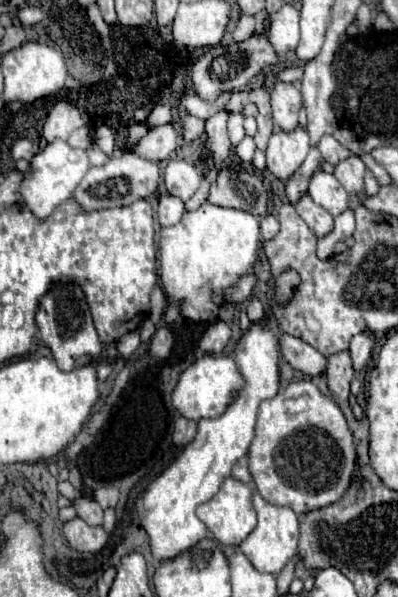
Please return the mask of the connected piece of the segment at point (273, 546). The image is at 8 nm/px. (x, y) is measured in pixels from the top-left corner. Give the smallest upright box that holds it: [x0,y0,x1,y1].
[239,492,299,574]

